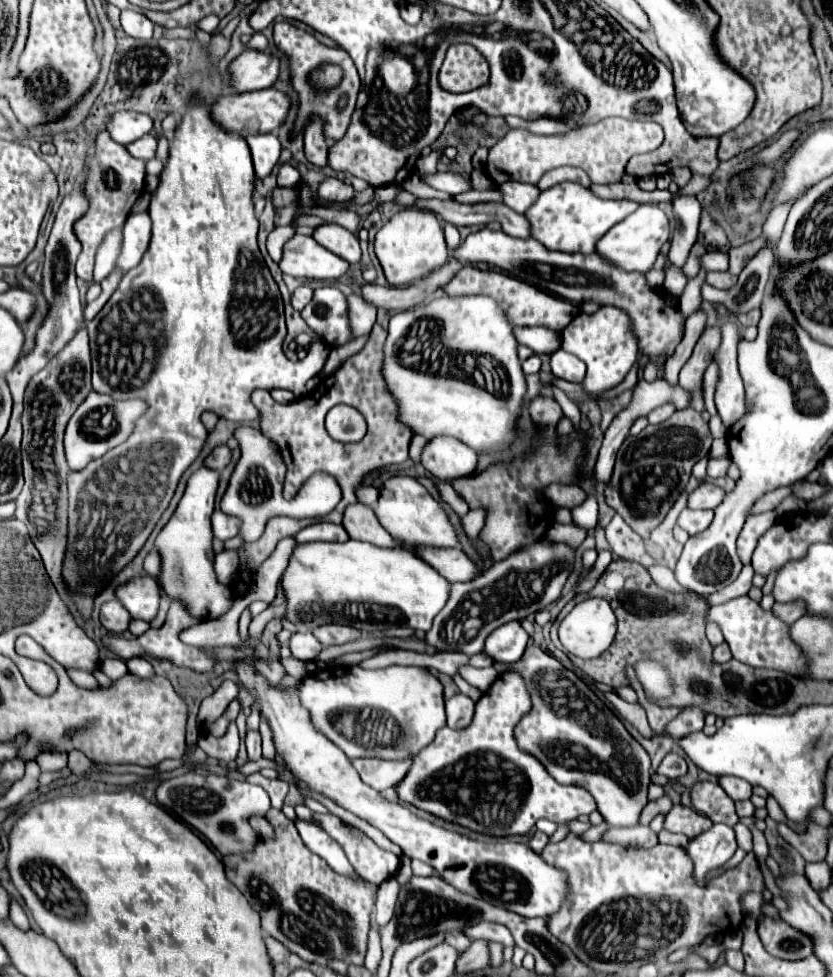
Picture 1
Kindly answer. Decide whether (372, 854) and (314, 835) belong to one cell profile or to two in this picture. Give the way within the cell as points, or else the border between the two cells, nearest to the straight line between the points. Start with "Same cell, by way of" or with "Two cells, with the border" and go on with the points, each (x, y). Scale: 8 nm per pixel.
Two cells, with the border (302, 820), (312, 820), (312, 823), (317, 823), (323, 830), (326, 830), (327, 834), (332, 836), (333, 840), (336, 840), (343, 847), (354, 869)

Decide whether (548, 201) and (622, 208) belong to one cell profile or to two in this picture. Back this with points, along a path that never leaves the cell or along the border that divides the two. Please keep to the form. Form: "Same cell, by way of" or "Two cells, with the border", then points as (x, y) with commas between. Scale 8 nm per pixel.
Same cell, by way of (559, 205), (567, 201), (584, 204)

